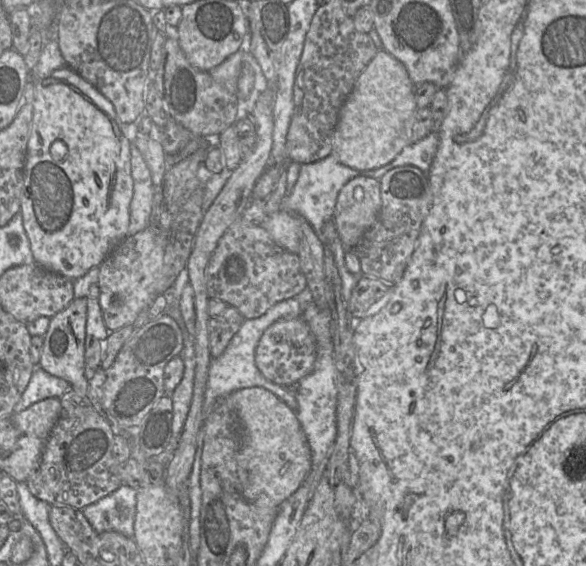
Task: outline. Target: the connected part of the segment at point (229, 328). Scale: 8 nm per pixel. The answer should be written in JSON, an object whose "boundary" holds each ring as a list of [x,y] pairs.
{"boundary":[[[232,306],[209,320],[211,357],[218,358],[225,351],[233,336],[238,332],[245,318]]]}

